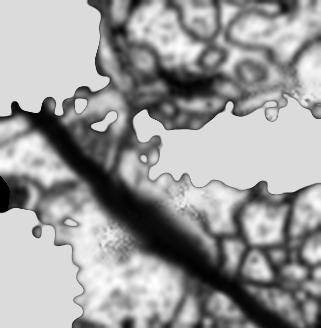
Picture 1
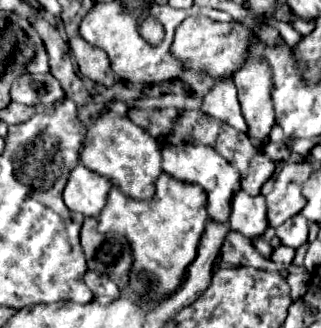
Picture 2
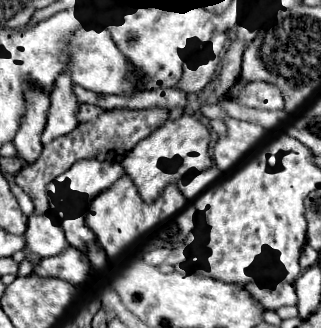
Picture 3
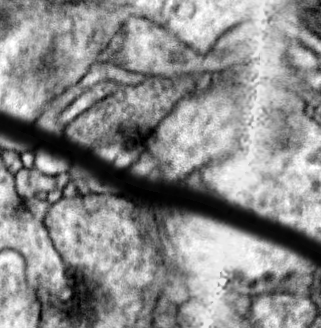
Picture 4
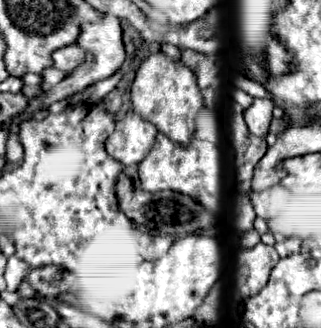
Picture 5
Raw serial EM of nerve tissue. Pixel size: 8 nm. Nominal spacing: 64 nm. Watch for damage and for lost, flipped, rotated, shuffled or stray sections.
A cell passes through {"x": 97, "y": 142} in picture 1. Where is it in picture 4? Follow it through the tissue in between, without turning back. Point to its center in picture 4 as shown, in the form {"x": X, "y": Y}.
{"x": 304, "y": 205}

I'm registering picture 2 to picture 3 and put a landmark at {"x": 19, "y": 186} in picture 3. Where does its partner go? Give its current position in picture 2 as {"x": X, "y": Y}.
{"x": 273, "y": 173}

